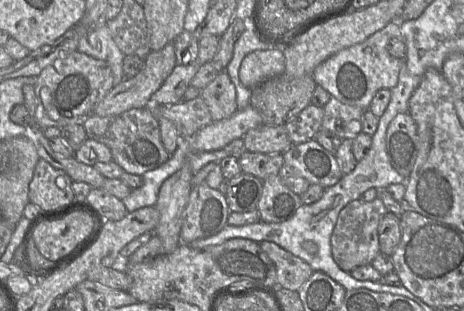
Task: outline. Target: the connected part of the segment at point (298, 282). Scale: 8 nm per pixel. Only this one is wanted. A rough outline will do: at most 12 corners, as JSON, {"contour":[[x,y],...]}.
{"contour":[[276,243],[259,246],[275,265],[278,288],[298,291],[314,272]]}

